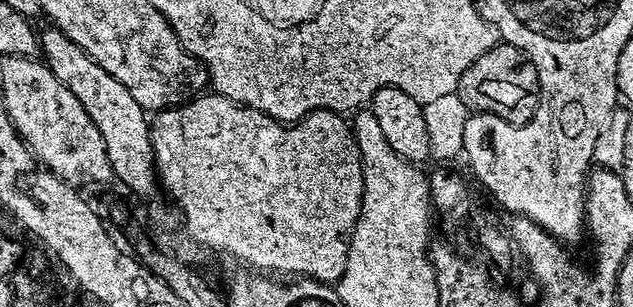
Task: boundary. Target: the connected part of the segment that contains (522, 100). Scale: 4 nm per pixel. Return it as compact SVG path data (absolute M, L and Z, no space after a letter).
M498 44L492 46L475 64L473 70L467 68L465 77L465 102L470 111L483 114L494 114L508 122L518 124L529 122L537 110L537 102L541 99L541 85L535 64L525 51L517 46Z

